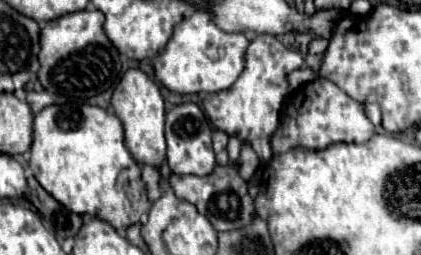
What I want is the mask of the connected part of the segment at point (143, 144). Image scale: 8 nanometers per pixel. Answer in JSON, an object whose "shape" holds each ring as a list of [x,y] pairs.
{"shape":[[[131,68],[125,72],[119,86],[115,88],[111,106],[113,106],[115,116],[119,116],[119,120],[123,122],[125,144],[127,144],[127,150],[131,152],[131,156],[135,156],[135,162],[161,168],[161,164],[165,162],[167,146],[165,146],[165,134],[163,134],[165,104],[163,104],[159,86],[145,72]]]}

